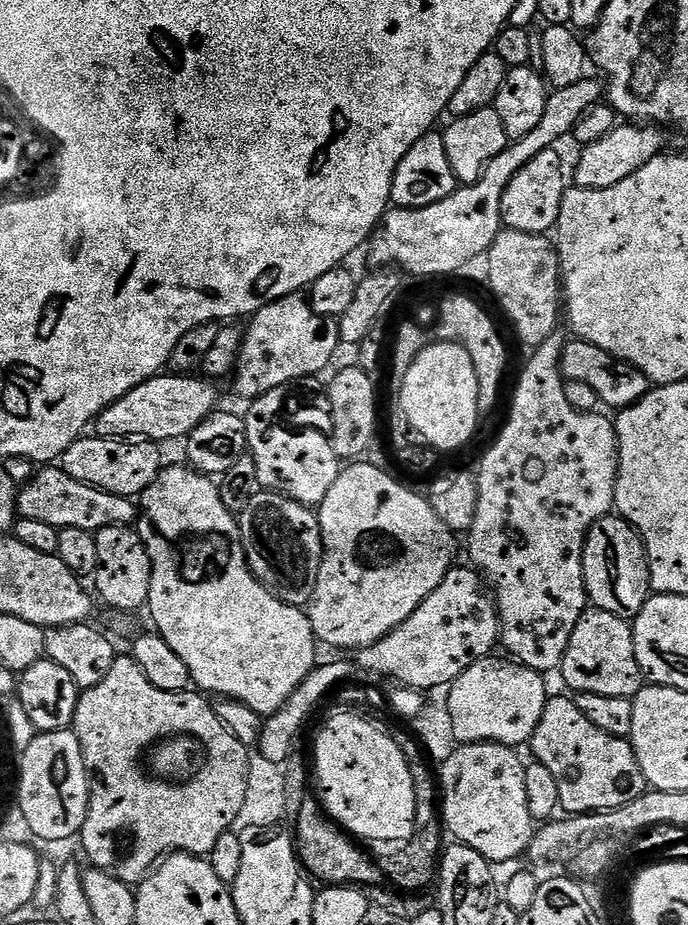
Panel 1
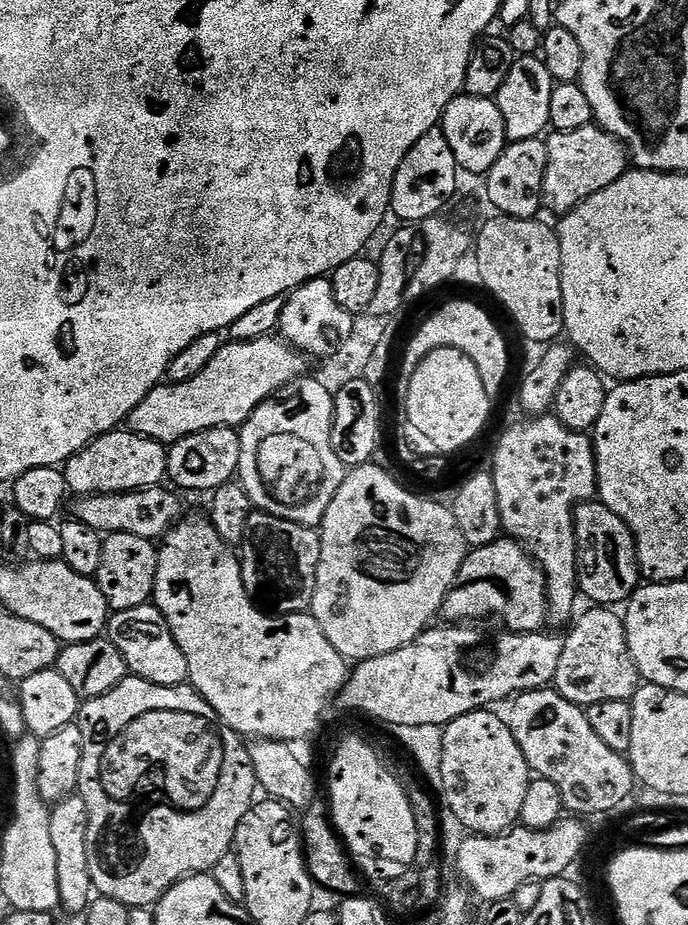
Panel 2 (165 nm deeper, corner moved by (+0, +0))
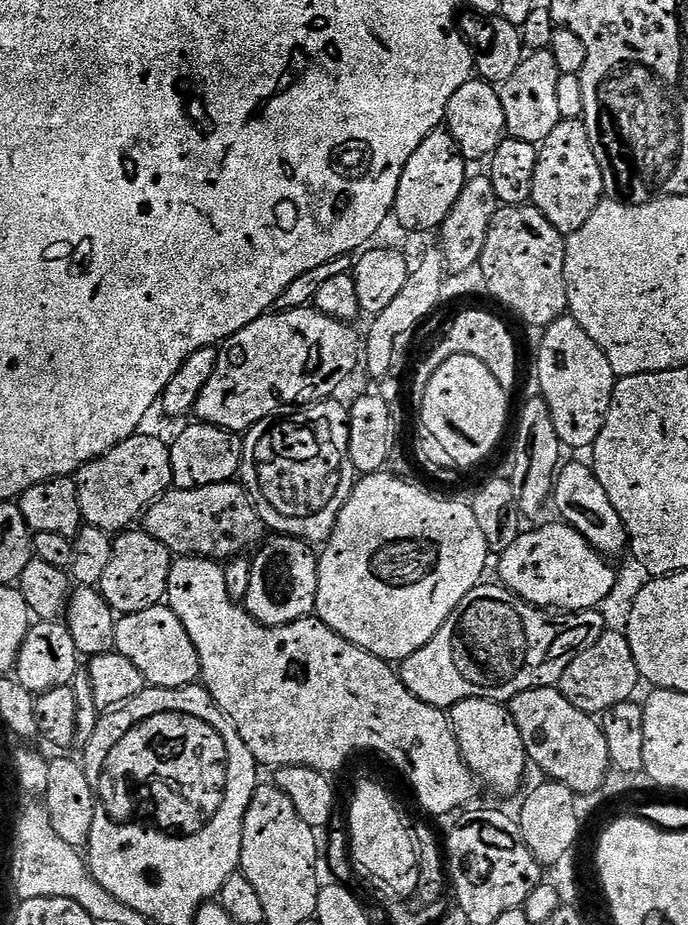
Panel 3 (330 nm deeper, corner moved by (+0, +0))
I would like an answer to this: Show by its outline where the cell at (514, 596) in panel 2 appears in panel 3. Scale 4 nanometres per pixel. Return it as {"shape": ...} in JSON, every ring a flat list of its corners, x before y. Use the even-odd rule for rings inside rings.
{"shape":[[555,522,556,524,544,524,541,528,532,528,524,532,504,553,500,556,499,583,510,589,519,599,527,604,533,604,536,608,549,610,563,610,577,612,578,610,593,610,601,607,600,603,616,588,616,572,611,568,609,561,594,550,578,530,574,530,568,524]]}

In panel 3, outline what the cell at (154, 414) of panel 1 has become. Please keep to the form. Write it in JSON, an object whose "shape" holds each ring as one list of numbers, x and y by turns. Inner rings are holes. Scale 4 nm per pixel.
{"shape":[[312,306,285,312,272,310,259,316,250,322,250,326,238,330,219,345,214,374,210,374,210,382,202,386,202,394,198,394,196,399,195,419,202,424,225,428,227,432,244,434,260,420,275,417,280,404,299,405,303,396,305,405,329,399,334,386,346,375,357,371,356,359,361,359,362,344,359,339,356,341,354,329,352,324,343,324]]}

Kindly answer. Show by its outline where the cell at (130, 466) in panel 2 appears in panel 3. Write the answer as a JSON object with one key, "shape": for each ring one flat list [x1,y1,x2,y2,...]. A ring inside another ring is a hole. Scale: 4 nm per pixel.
{"shape":[[137,434,118,442,106,454,86,462,75,473,78,506,83,523,109,534,131,529,158,497,173,487,170,447,156,436]]}

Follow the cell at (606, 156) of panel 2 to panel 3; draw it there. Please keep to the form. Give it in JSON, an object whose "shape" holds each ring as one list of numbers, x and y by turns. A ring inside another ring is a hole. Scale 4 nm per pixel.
{"shape":[[583,119,561,120,554,130,540,145,536,153,536,169,532,182,531,207,536,208,560,232,571,234,586,226,586,218,594,214,594,210,605,199,602,169,598,167,598,158,594,158,594,150,590,150,590,134,586,134]]}

